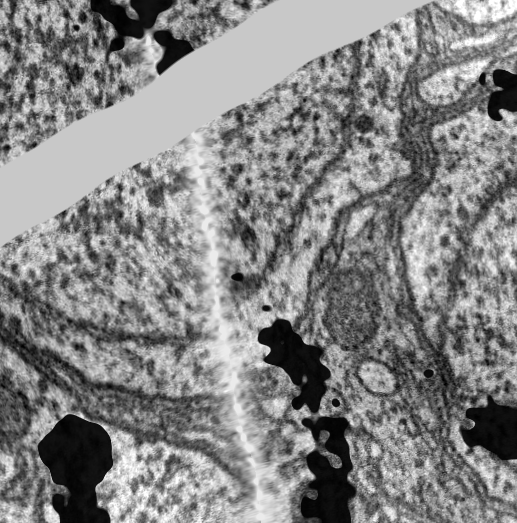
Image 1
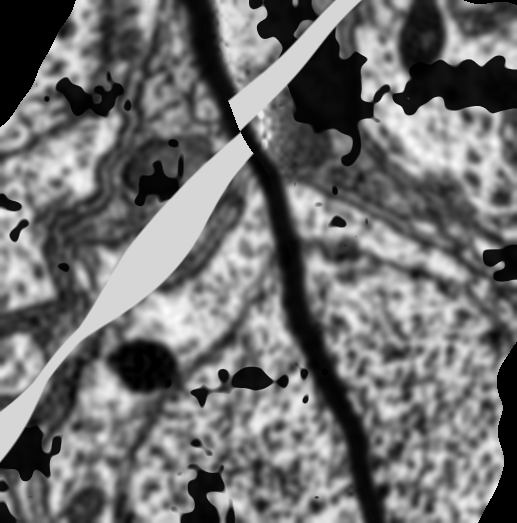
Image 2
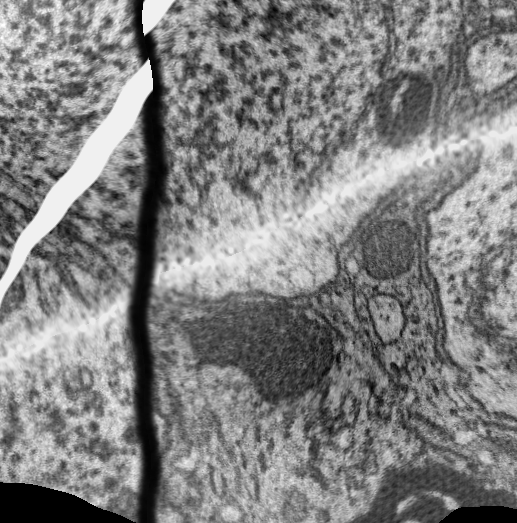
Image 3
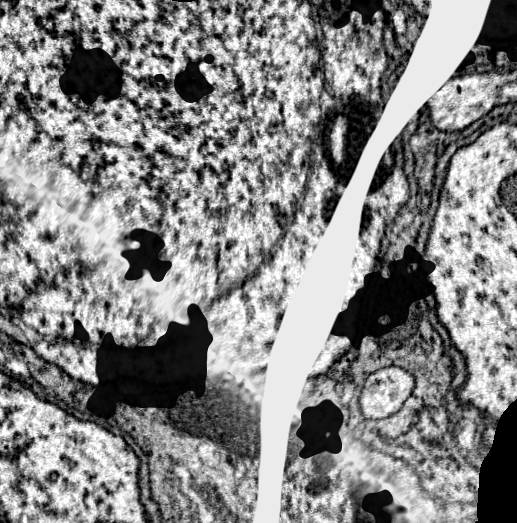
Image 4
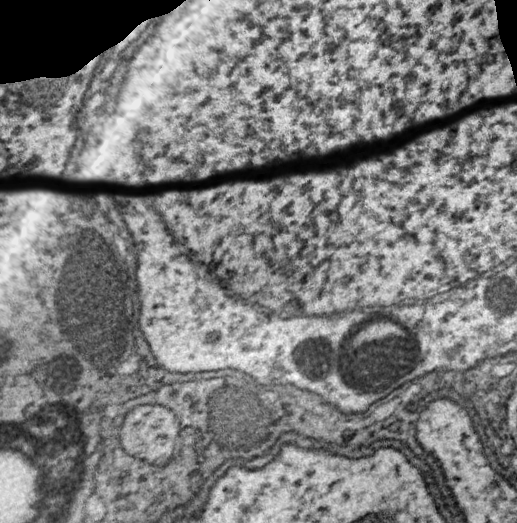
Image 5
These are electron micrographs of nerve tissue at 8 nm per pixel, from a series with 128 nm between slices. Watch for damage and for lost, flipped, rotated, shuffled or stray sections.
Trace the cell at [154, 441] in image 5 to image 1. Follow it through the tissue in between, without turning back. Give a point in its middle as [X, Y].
[380, 379]

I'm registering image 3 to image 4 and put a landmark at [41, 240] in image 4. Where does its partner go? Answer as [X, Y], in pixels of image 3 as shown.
[63, 135]

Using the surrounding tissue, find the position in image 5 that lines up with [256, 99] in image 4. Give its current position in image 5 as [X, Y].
[398, 233]

